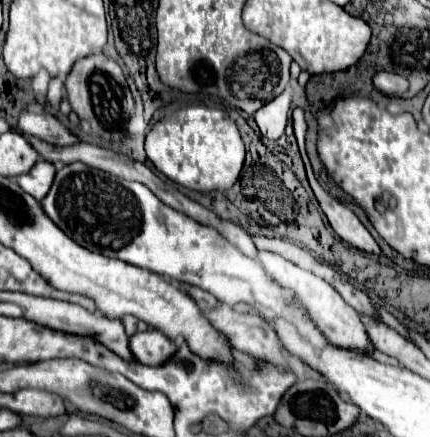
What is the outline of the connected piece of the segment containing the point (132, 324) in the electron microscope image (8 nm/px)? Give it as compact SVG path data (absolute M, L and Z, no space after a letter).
M125 316L125 318L123 318L123 326L125 326L125 332L127 332L127 336L135 334L137 330L147 330L147 328L149 328L145 322L137 320L135 316Z

